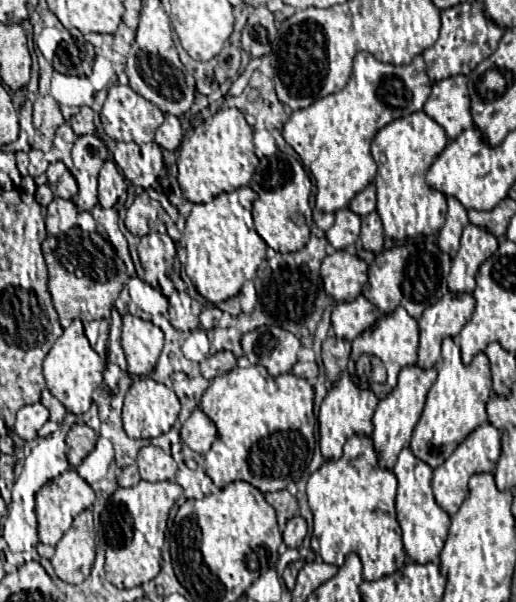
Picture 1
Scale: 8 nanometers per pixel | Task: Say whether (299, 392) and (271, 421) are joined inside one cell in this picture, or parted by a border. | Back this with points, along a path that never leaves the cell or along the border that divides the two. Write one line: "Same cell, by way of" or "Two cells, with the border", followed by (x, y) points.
Same cell, by way of (276, 401)

